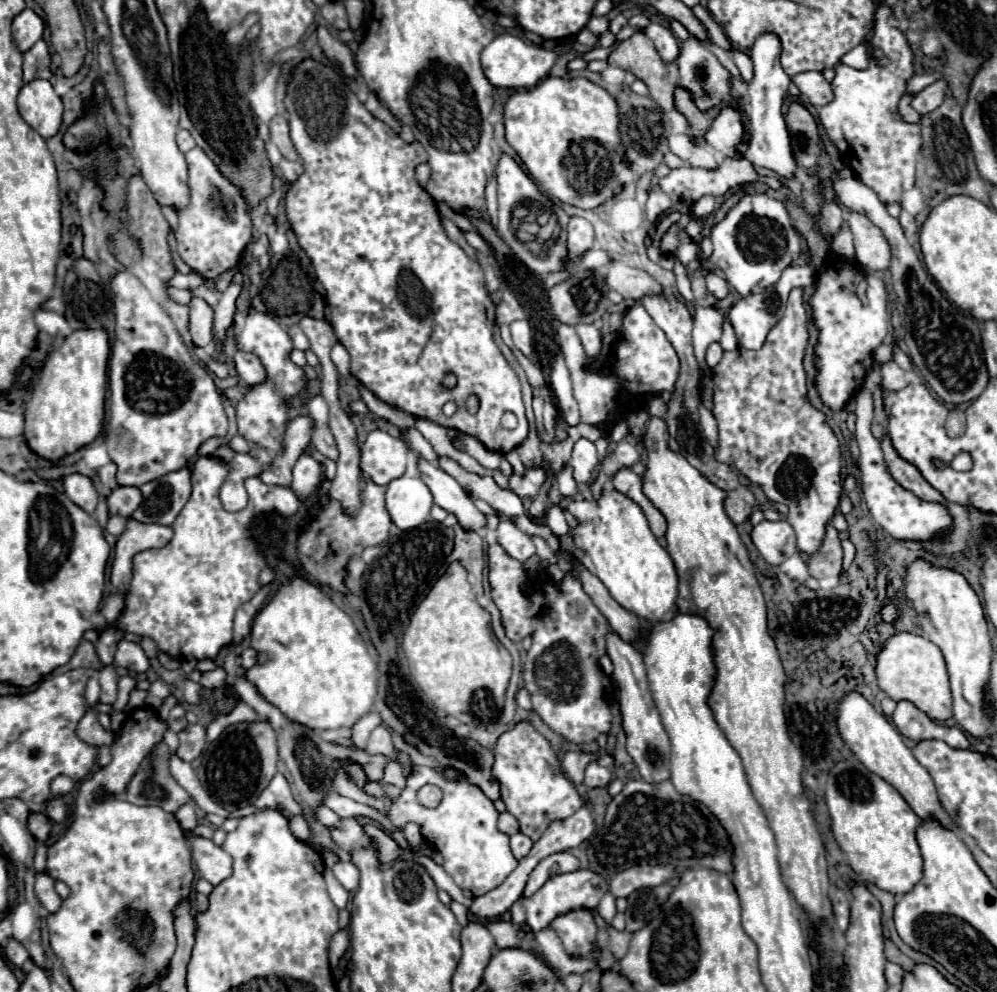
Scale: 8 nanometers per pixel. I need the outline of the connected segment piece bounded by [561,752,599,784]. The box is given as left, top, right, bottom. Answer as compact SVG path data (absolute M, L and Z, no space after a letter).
M567 752L563 756L563 772L575 782L575 784L581 784L583 782L583 770L585 766L591 762L591 760L597 760L599 754L595 752Z

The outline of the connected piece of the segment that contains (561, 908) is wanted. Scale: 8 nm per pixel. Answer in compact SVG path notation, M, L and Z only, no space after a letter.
M575 870L567 874L559 874L549 878L533 898L523 898L523 904L527 908L527 924L533 930L541 930L549 926L557 916L567 914L571 910L597 910L599 900L609 892L609 884L603 876L599 876L593 870Z

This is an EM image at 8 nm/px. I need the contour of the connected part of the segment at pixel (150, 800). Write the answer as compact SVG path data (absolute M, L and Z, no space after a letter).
M165 742L155 744L149 756L141 762L133 774L123 800L137 806L159 806L167 812L177 812L181 804L189 800L189 794L177 784L169 772L171 750Z

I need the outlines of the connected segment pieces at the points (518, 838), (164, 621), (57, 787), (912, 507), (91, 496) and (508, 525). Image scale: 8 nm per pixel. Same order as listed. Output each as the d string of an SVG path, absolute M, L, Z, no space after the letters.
M513 834L513 836L511 836L511 852L513 852L513 856L515 856L517 860L525 858L525 856L529 854L531 846L533 846L533 842L531 842L531 838L527 838L525 834Z
M203 456L195 462L193 470L193 492L189 502L183 506L181 514L173 522L173 538L165 548L151 548L137 552L133 556L133 582L125 596L111 594L101 614L105 616L107 624L117 624L125 632L135 632L139 636L149 636L157 642L159 652L167 652L175 658L209 658L215 660L219 650L229 646L233 640L233 616L239 606L249 602L259 586L259 572L267 564L261 556L259 544L251 534L251 520L259 514L277 514L281 518L291 518L299 502L291 488L283 486L269 486L263 484L261 478L247 478L245 488L249 488L249 504L239 512L225 512L219 500L219 488L229 474L229 466L225 462L215 460L213 456Z
M64 775L56 777L51 783L51 795L57 797L70 793L74 788L74 781L69 779L71 778Z
M873 364L867 372L865 384L863 388L857 392L855 396L855 416L857 416L857 430L855 430L855 440L859 444L859 482L861 482L861 492L863 498L875 518L875 522L887 530L895 540L917 540L917 542L929 542L929 540L937 540L943 538L951 528L953 528L953 518L947 510L945 504L941 502L927 502L917 498L913 492L905 490L901 484L895 482L895 478L891 476L885 458L883 458L883 450L879 440L873 438L871 434L871 420L873 420L873 392L881 388L881 374L879 374L879 366Z
M71 474L63 480L65 486L65 496L77 504L79 508L83 508L85 512L93 514L95 506L97 506L97 490L93 486L93 482L83 476L83 474Z
M511 520L499 522L497 542L501 542L501 546L507 550L507 554L517 558L519 562L525 562L531 554L535 554L535 546L533 546L531 538L525 532L521 532Z

